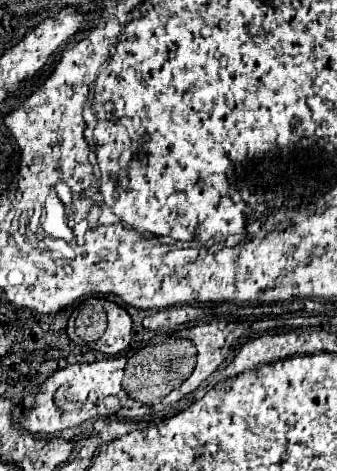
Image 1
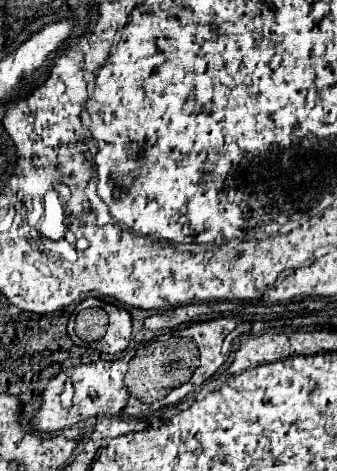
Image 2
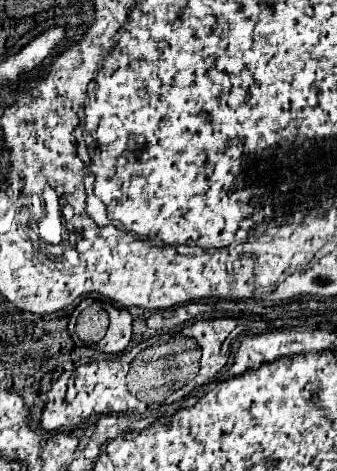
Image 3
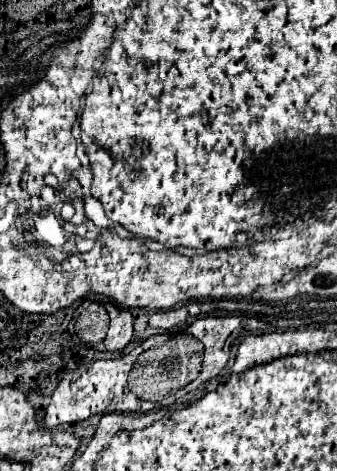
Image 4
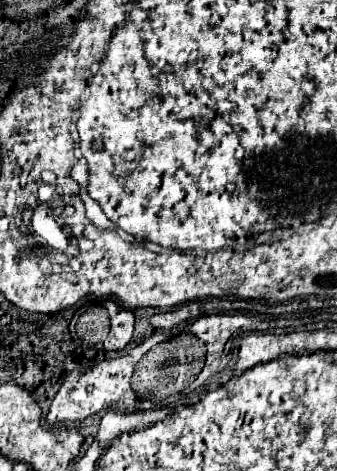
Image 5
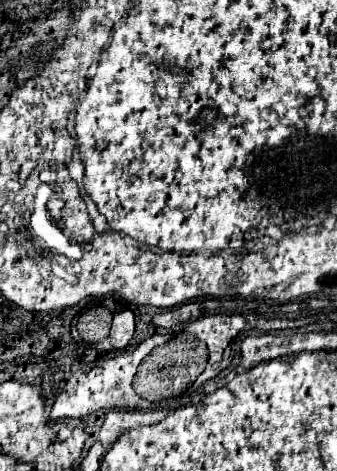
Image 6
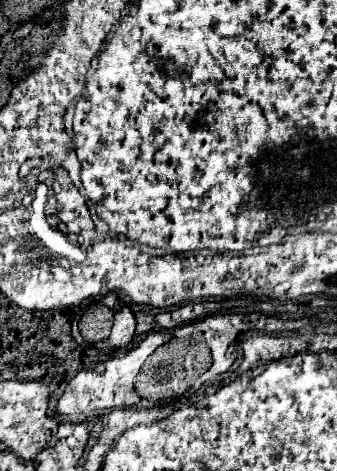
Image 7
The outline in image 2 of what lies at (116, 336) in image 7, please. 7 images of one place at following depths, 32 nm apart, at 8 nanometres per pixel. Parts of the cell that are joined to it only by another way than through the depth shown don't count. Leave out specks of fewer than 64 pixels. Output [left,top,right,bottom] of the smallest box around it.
[90,302,132,354]

